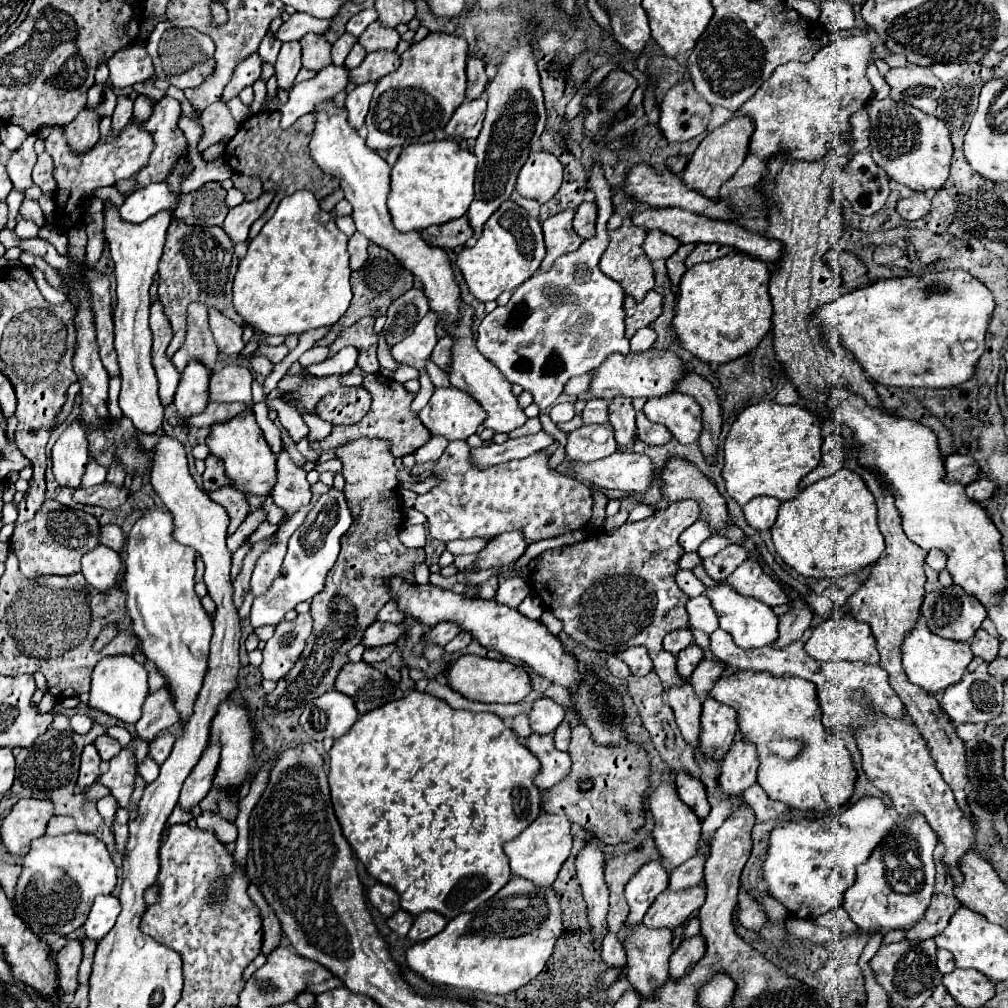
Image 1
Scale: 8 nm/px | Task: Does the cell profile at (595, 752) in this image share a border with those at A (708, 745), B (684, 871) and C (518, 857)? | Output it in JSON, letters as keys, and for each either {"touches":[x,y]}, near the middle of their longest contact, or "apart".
{"A":"apart","B":"apart","C":{"touches":[558,814]}}

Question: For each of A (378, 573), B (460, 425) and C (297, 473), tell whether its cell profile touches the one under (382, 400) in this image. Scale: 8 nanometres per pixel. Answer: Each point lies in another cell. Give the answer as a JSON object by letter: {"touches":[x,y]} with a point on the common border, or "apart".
{"A":{"touches":[368,437]},"B":{"touches":[424,425]},"C":"apart"}

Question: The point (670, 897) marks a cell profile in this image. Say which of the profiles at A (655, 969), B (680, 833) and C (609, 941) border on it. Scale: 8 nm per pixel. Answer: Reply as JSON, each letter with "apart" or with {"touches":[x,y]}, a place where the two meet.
{"A":{"touches":[656,928]},"B":"apart","C":"apart"}

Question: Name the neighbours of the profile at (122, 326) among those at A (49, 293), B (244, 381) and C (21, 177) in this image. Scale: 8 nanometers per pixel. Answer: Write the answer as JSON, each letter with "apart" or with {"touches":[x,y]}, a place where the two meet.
{"A":"apart","B":"apart","C":"apart"}

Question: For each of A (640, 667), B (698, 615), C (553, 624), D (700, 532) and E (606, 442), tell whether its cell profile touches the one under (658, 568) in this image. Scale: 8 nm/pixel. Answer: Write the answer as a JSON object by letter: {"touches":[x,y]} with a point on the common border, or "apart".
{"A":{"touches":[647,651]},"B":{"touches":[687,613]},"C":{"touches":[555,616]},"D":{"touches":[681,534]},"E":"apart"}

